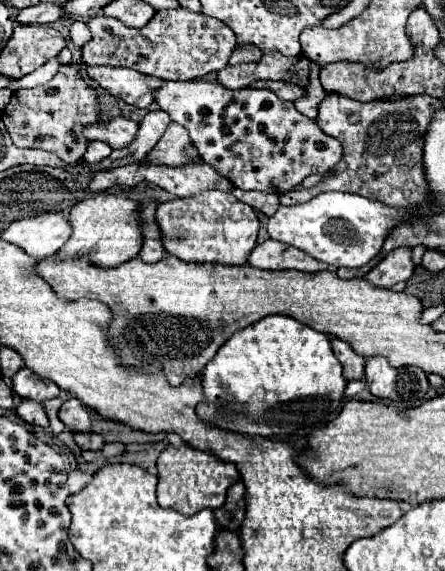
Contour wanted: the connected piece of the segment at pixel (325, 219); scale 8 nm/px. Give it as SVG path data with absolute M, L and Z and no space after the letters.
M323 192L305 204L279 206L279 210L267 222L267 232L273 240L295 246L321 262L333 264L337 268L359 268L381 250L387 232L407 218L407 212L397 212L395 208L359 194Z

